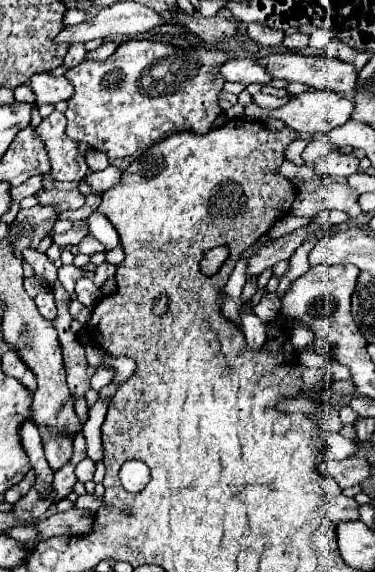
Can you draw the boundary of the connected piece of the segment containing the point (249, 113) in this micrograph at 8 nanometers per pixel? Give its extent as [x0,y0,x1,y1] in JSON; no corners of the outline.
[245,90,353,134]

